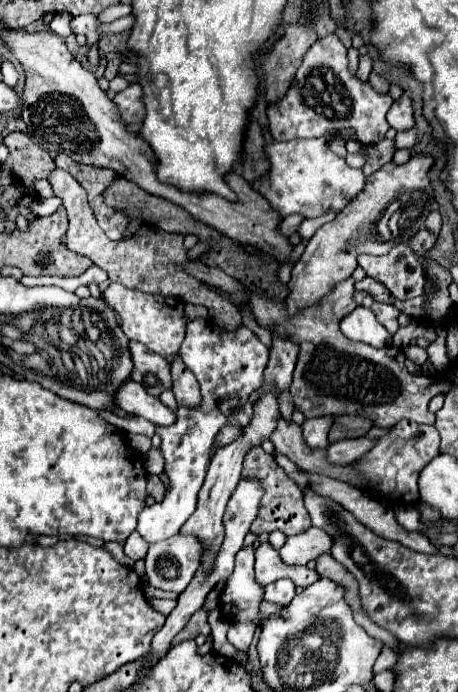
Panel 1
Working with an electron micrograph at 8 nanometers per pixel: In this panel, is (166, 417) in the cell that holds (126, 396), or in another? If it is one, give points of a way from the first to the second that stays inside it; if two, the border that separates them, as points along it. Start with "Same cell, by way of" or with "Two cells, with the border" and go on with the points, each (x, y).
Same cell, by way of (148, 409)

